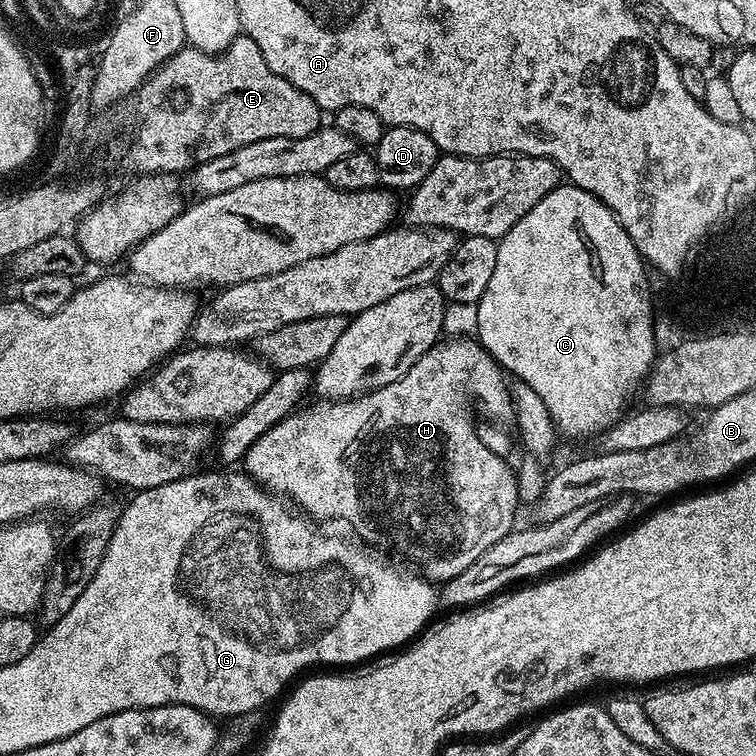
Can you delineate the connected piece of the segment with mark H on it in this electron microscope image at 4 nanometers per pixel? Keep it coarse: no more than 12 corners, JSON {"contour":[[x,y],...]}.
{"contour":[[479,340],[291,412],[243,471],[449,580],[517,523]]}

